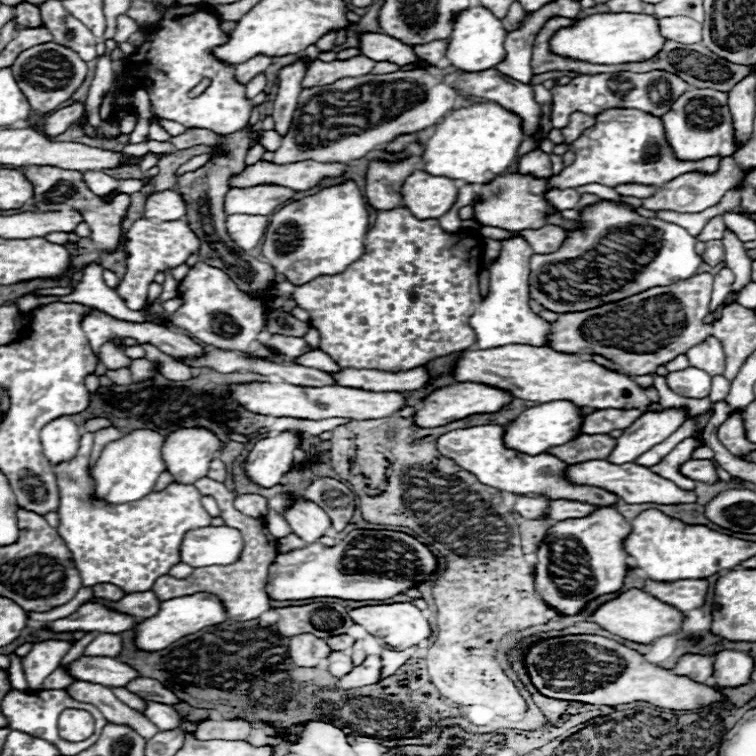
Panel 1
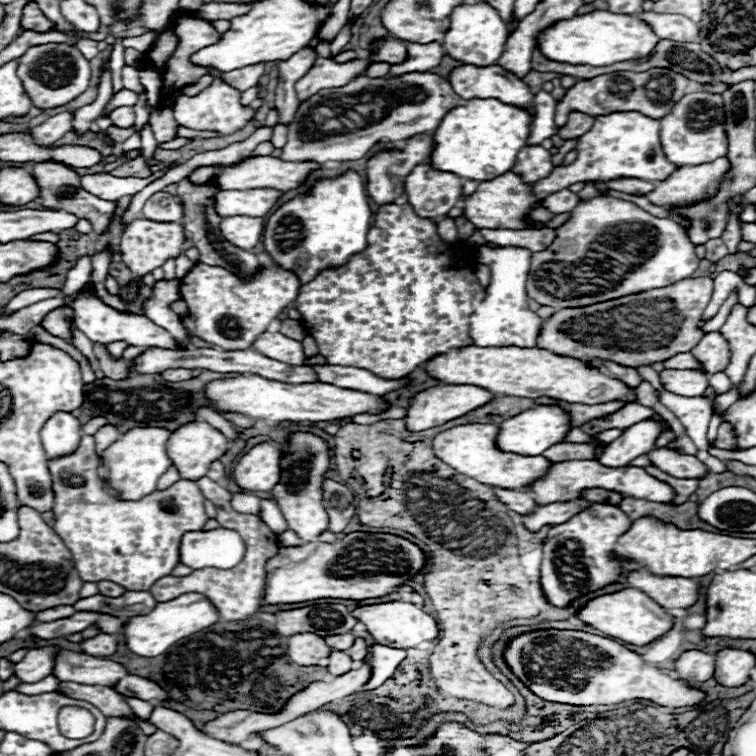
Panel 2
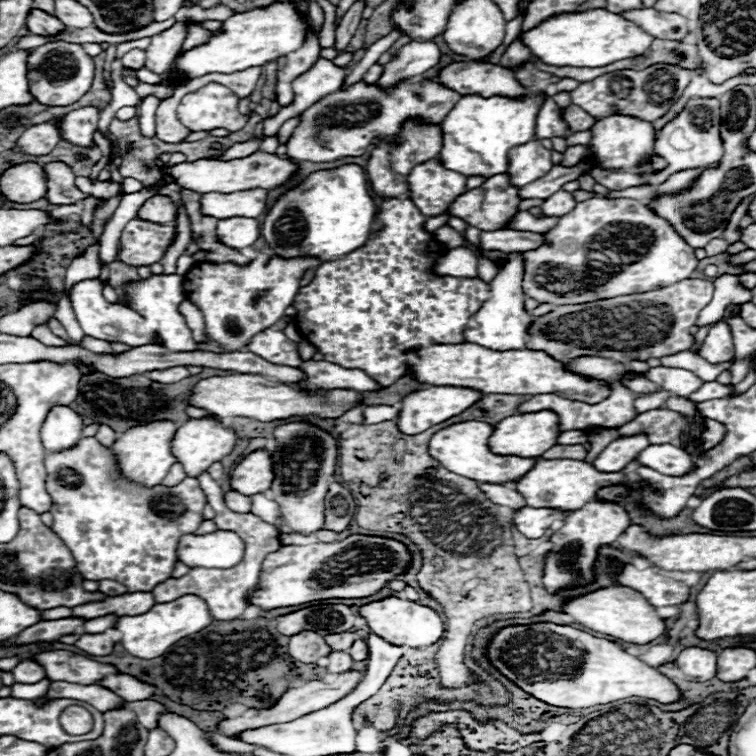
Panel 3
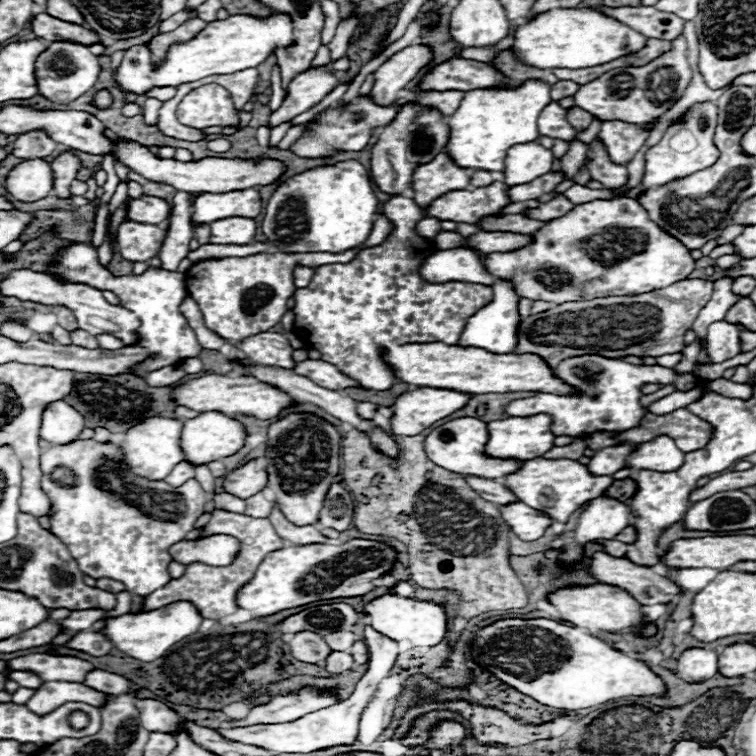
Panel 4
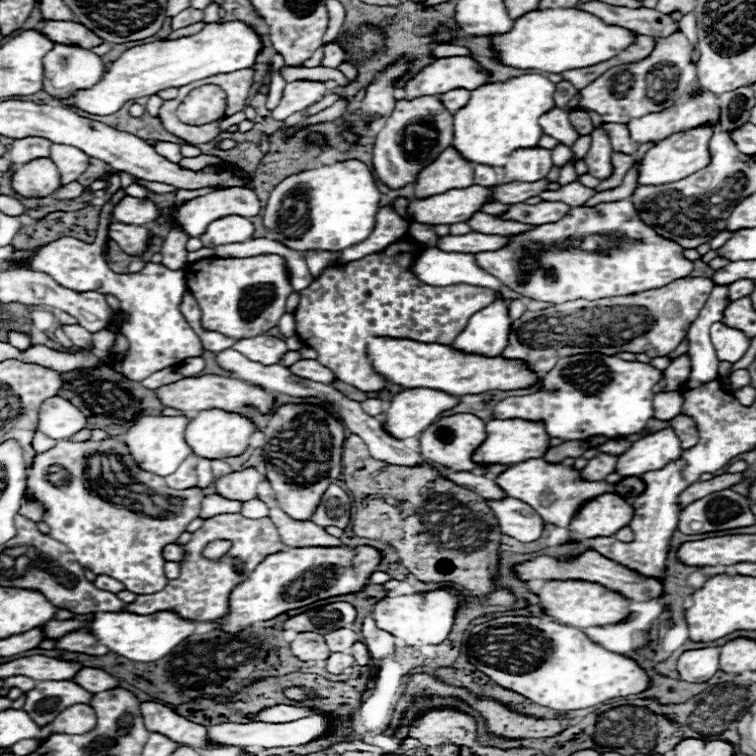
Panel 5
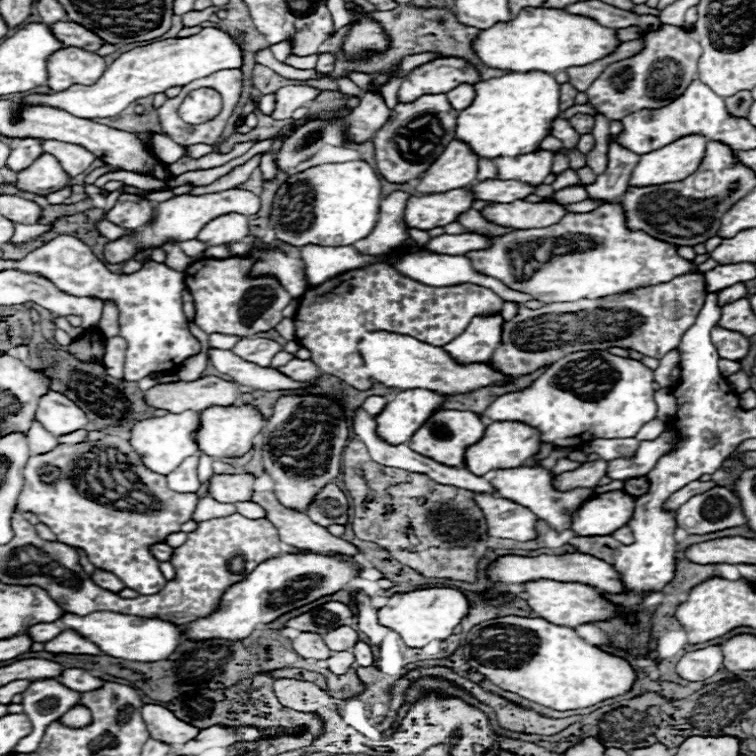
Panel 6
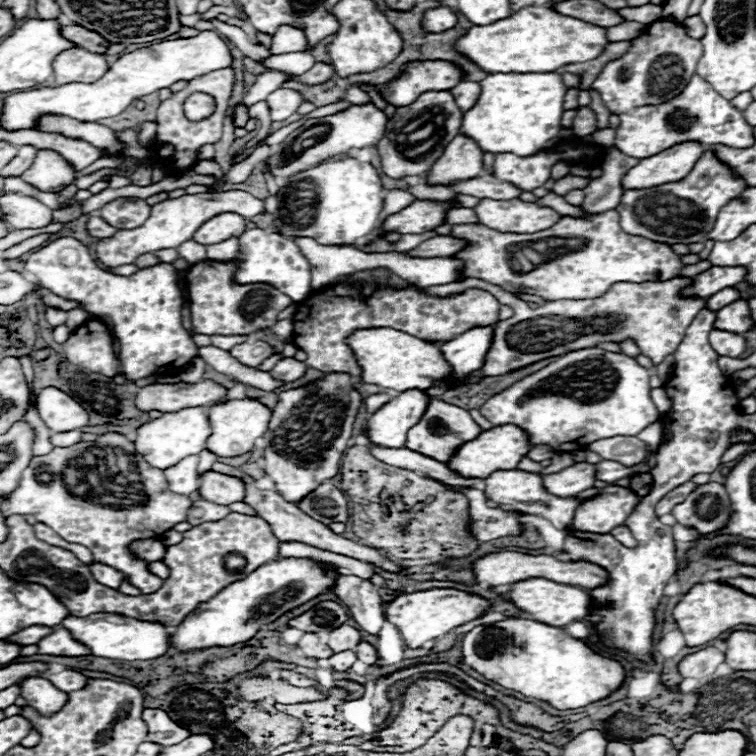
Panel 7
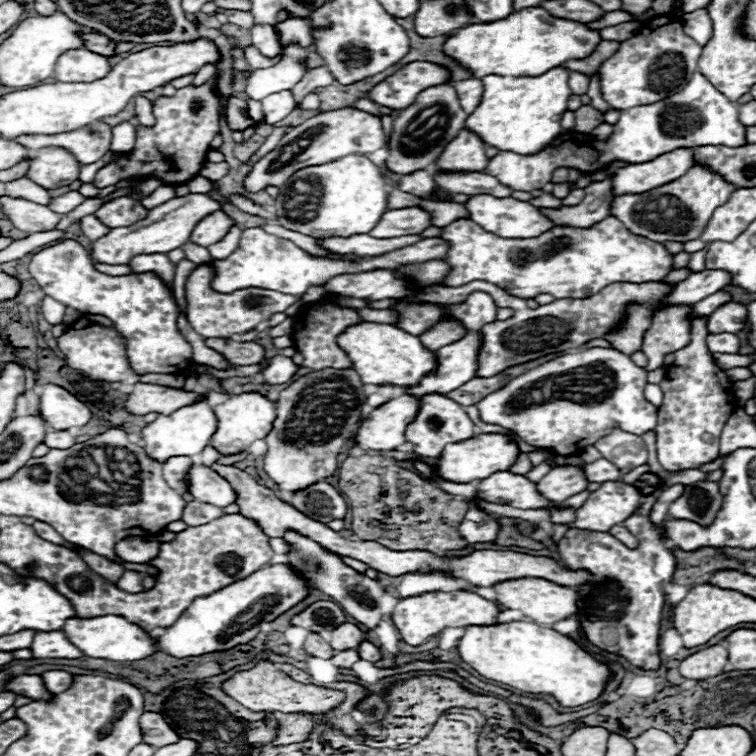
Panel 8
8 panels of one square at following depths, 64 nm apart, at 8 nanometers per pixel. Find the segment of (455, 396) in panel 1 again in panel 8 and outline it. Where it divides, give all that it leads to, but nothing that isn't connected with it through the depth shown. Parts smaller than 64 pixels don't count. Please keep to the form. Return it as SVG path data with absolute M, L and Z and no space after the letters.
M402 394L372 410L362 422L356 442L362 450L394 450L404 444L404 432L420 410L420 398Z

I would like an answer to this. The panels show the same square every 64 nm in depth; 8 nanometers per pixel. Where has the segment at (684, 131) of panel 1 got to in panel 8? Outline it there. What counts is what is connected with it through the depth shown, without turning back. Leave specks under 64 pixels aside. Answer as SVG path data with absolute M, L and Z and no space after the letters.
M680 148L660 154L652 162L630 164L614 176L614 194L640 194L678 180L694 166L694 150Z

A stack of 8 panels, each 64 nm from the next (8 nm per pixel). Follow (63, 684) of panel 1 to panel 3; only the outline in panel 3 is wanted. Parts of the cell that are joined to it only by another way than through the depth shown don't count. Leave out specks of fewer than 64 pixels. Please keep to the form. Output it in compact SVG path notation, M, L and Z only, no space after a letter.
M44 678L44 680L40 680L38 684L14 684L12 686L12 696L14 698L40 698L40 696L44 696L46 692L48 692L48 686L50 686L50 680L48 678Z

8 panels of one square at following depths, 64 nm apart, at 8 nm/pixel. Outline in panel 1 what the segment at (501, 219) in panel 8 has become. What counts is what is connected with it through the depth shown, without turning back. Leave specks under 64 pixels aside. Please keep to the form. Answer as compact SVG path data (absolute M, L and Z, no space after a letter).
M550 188L548 190L548 202L558 210L568 210L568 208L576 208L580 200L580 194L574 190L574 188L564 188L564 190L558 190L558 188Z

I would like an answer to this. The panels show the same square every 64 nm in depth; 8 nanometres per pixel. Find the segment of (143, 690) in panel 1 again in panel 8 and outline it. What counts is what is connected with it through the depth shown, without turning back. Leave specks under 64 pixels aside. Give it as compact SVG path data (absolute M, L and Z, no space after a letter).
M52 670L52 672L44 672L42 674L44 678L44 684L50 692L54 694L60 694L60 692L66 692L68 688L72 688L74 684L74 674L70 672L64 672L64 670Z

